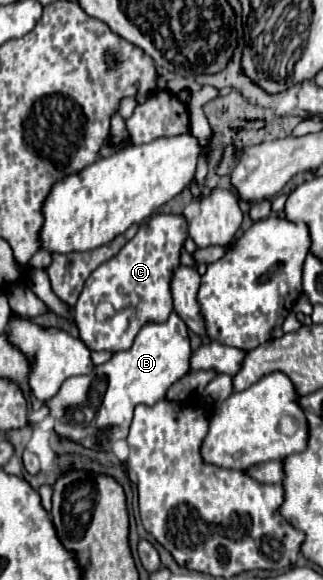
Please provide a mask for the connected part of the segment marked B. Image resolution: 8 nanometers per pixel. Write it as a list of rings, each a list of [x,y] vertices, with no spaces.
[[[173,312],[165,324],[145,324],[139,330],[139,336],[135,336],[135,344],[125,350],[125,352],[115,352],[105,364],[93,366],[89,374],[83,376],[73,376],[67,378],[59,392],[45,402],[49,408],[49,416],[55,422],[55,434],[63,440],[79,442],[89,450],[103,450],[109,452],[111,446],[117,440],[127,438],[129,424],[133,420],[133,410],[137,404],[147,404],[153,406],[155,402],[165,398],[165,392],[169,390],[171,384],[175,384],[179,378],[183,378],[189,372],[189,356],[191,356],[191,346],[189,346],[189,334],[185,322]]]

